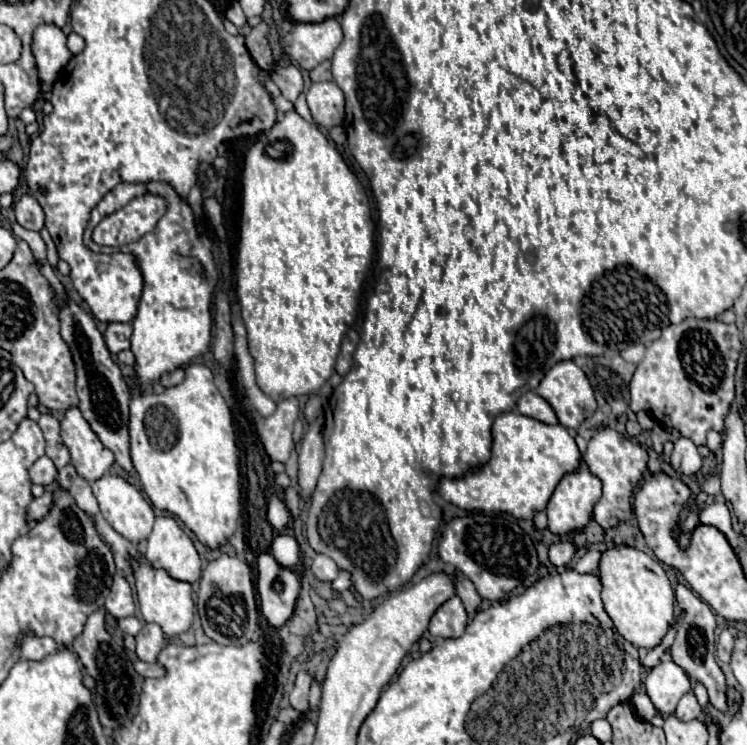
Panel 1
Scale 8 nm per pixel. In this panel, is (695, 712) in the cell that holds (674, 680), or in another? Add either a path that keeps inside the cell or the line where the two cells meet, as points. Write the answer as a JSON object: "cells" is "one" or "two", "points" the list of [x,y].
{"cells":"two","points":[[674,715],[679,700],[681,700],[681,698],[685,694],[687,694],[687,692],[692,691]]}

